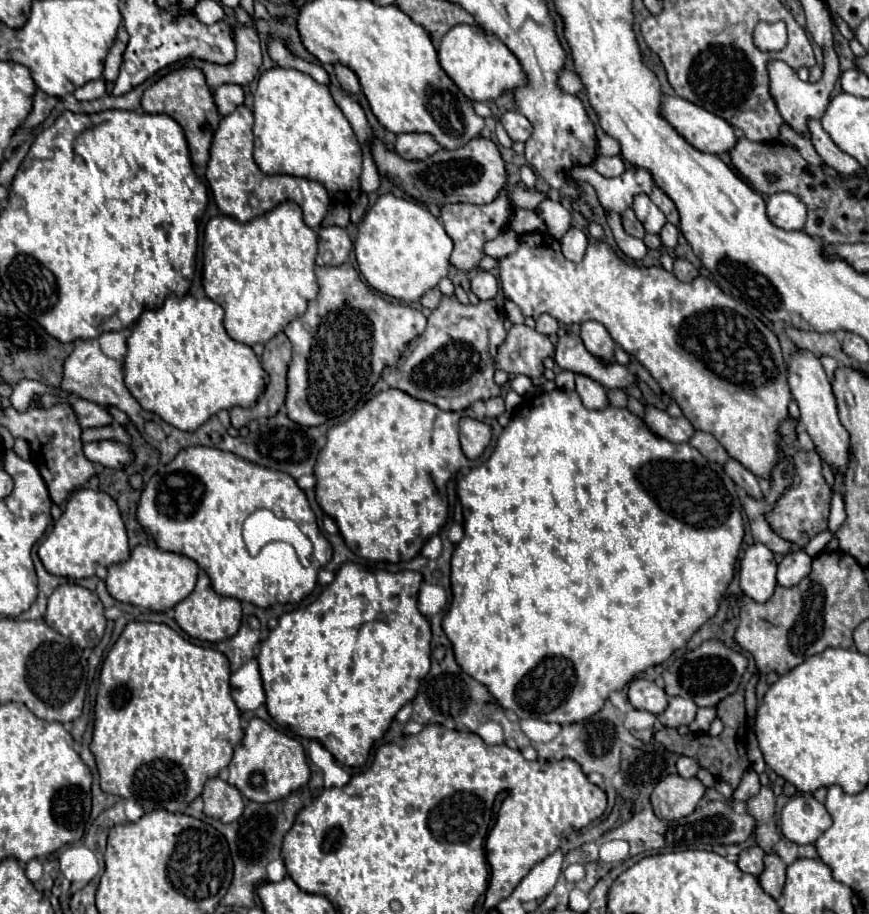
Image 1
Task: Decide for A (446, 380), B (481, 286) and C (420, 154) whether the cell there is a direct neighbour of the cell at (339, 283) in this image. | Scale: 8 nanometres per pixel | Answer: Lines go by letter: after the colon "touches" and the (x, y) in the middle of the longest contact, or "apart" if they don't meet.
A: touches (391, 365)
B: apart
C: apart

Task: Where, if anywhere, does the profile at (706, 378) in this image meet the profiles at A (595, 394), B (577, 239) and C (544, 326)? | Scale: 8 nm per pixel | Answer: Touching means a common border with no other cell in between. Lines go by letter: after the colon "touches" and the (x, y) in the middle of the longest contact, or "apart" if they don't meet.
A: apart
B: touches (568, 258)
C: touches (550, 315)

